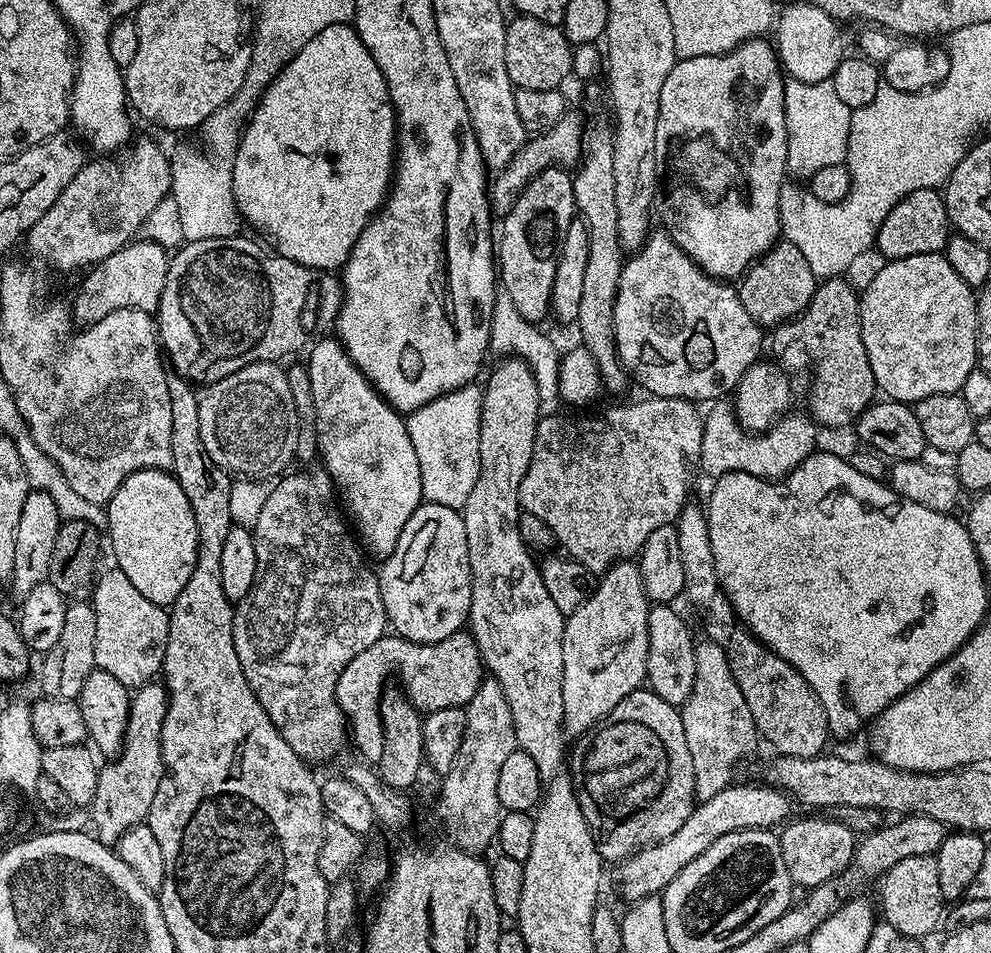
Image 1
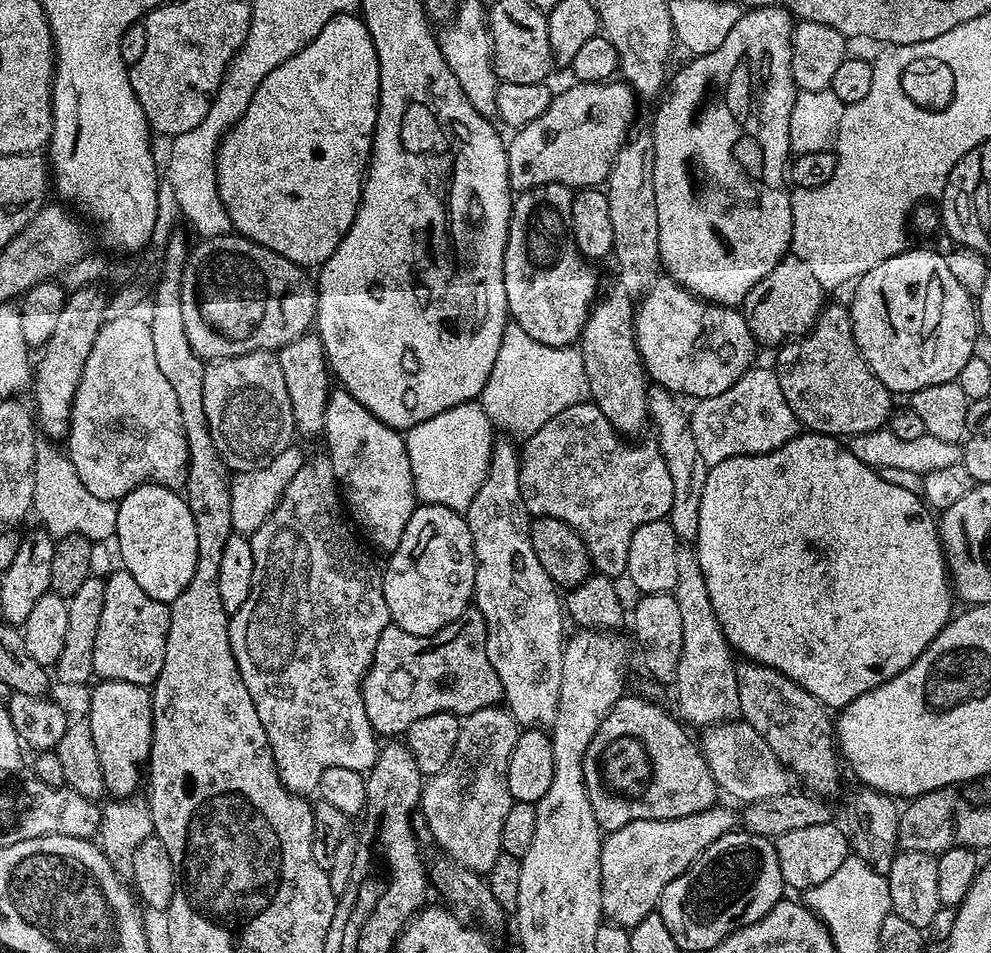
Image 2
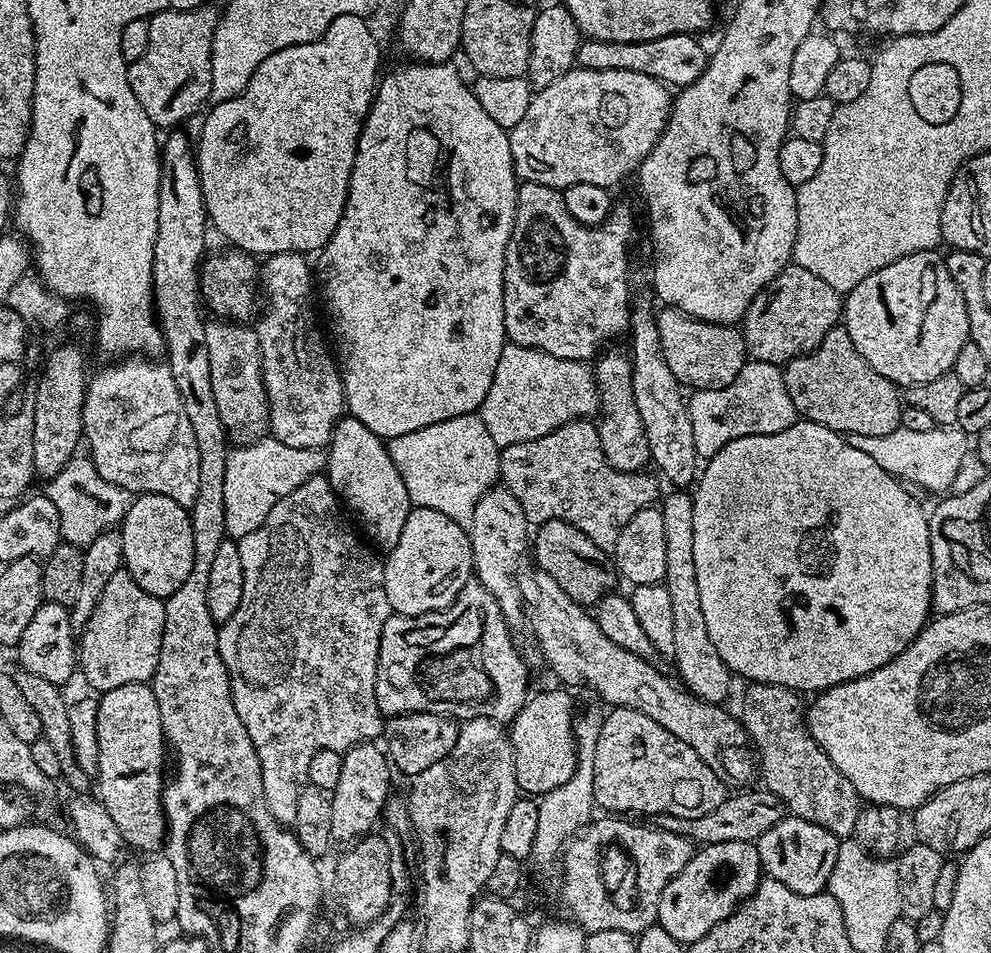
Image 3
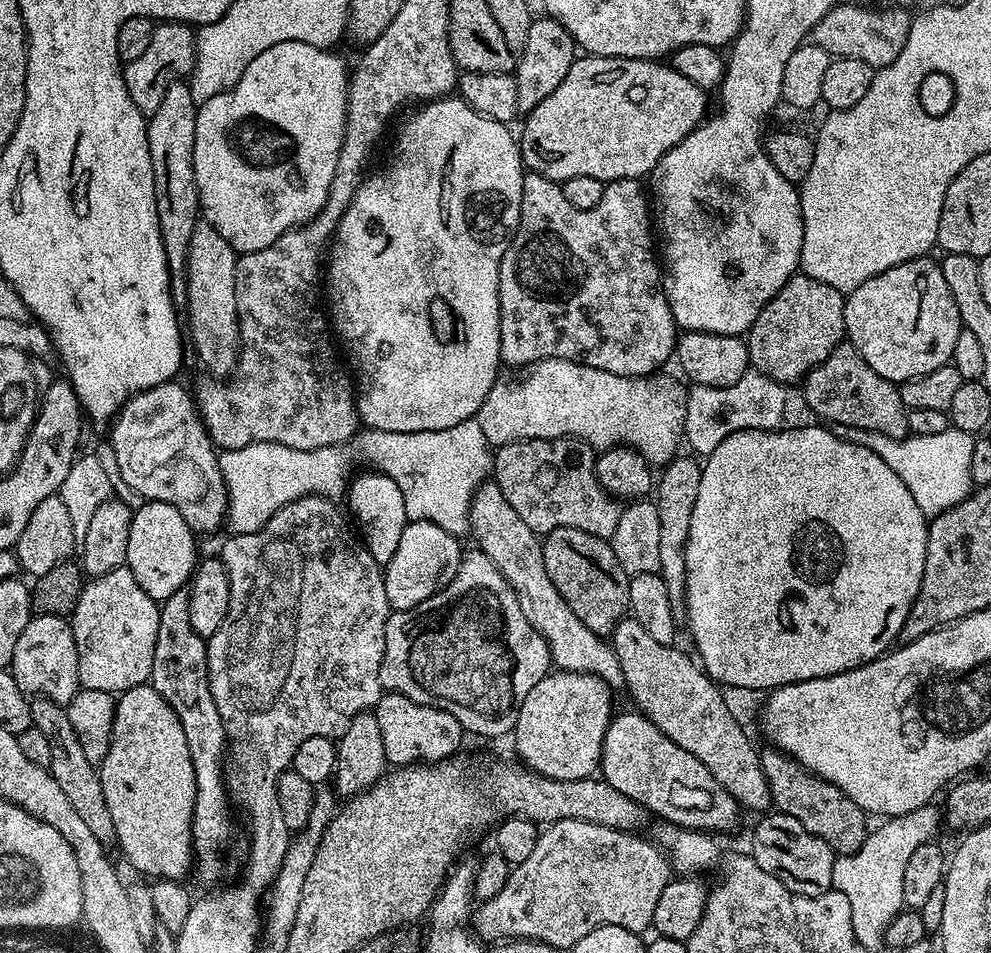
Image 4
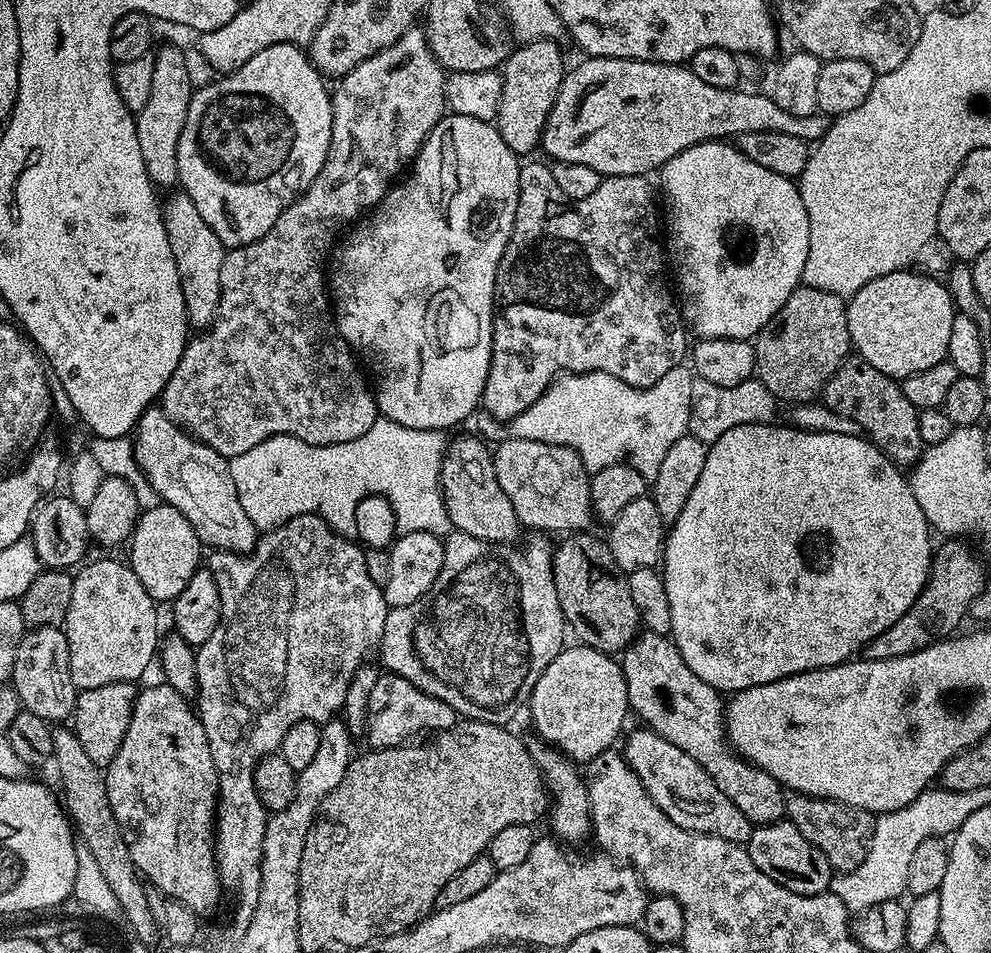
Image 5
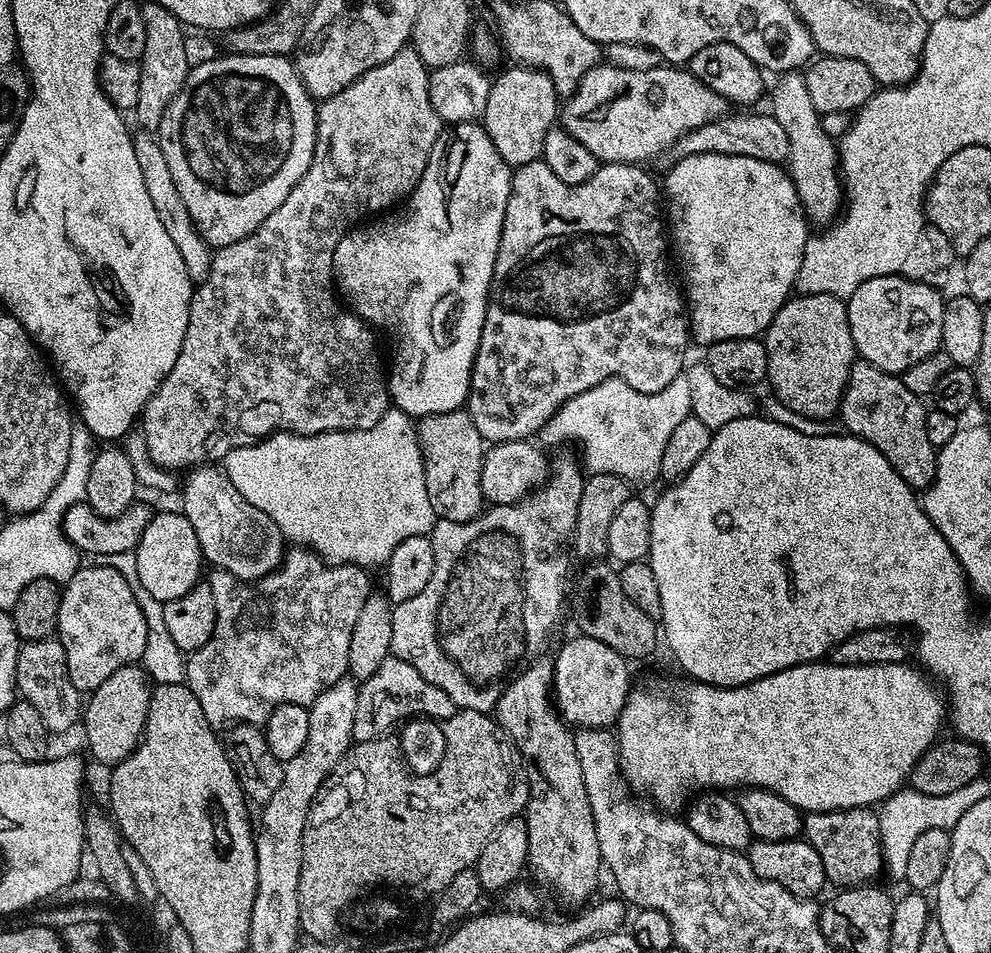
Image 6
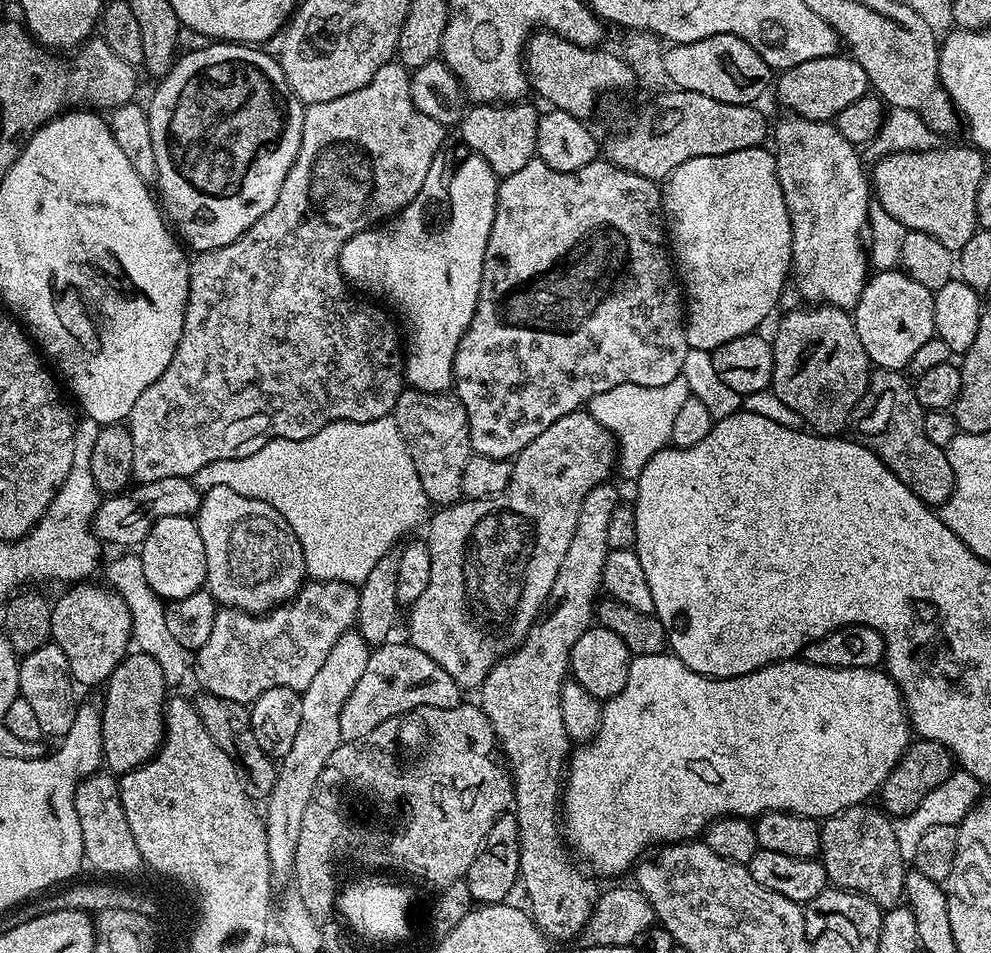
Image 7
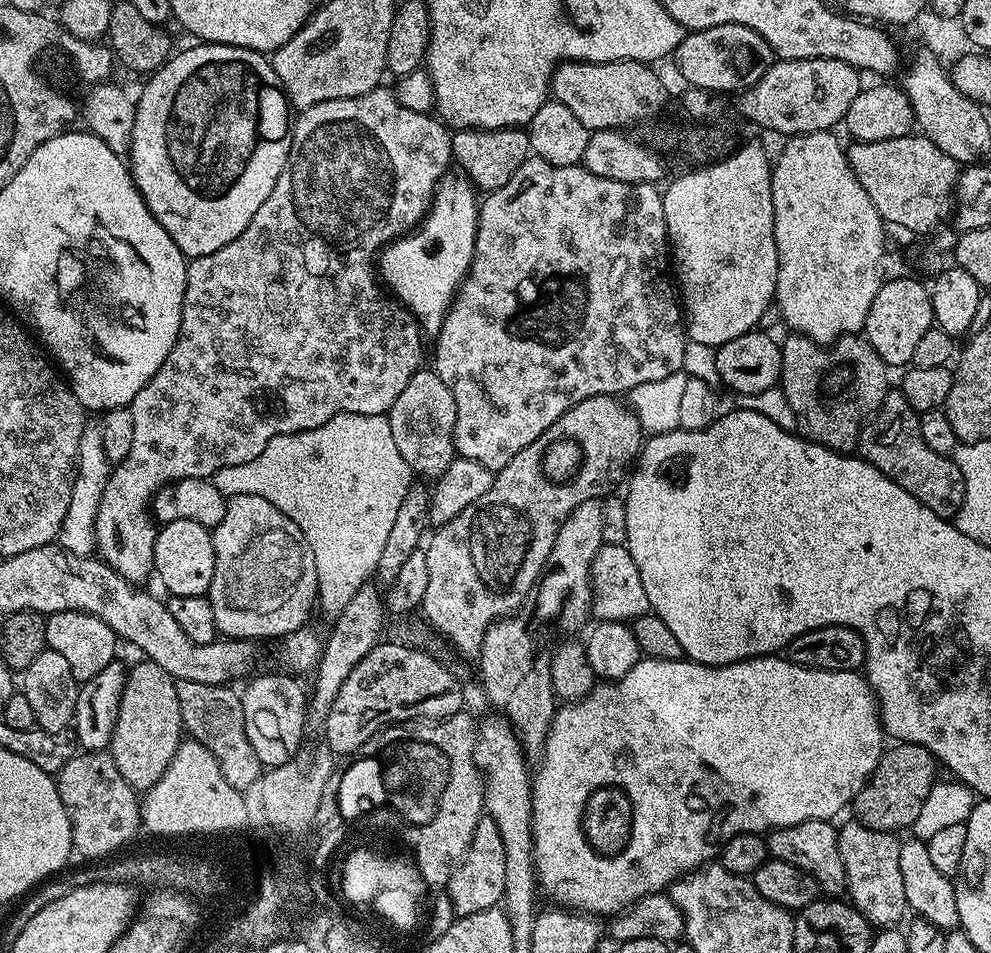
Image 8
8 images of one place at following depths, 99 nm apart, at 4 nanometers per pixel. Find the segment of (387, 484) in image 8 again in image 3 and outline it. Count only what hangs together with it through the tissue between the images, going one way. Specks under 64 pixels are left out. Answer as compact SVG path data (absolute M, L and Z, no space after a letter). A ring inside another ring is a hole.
M476 414L434 422L434 426L396 436L387 441L387 445L394 466L398 466L398 474L402 474L402 482L406 482L412 505L438 510L438 514L446 514L446 518L454 518L454 522L465 526L471 525L474 509L481 498L500 480L500 448ZM275 438L233 447L226 458L226 480L222 482L222 494L226 494L227 535L239 538L254 534L254 530L266 522L266 514L270 514L286 494L302 486L311 476L321 475L325 468L326 456L319 448L286 446L286 442L278 442Z

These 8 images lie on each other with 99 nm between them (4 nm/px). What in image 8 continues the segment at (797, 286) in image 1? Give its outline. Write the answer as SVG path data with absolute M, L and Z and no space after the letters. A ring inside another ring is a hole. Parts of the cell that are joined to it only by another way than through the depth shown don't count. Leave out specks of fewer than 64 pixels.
M860 334L840 336L831 344L815 344L808 336L789 335L788 341L780 344L782 354L782 370L778 387L786 394L786 402L790 402L790 410L794 410L796 432L806 440L826 446L835 452L851 453L857 447L860 431L866 421L878 409L884 395L890 391L888 384L889 365L878 358L878 350L868 344Z

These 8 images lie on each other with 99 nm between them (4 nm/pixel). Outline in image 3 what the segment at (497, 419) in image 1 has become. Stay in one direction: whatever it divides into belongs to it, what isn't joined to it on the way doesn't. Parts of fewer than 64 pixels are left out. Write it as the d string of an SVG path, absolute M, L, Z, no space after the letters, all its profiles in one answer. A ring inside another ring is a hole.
M494 486L478 502L474 509L474 518L470 525L472 537L472 567L475 579L498 602L502 614L510 622L523 617L526 612L522 603L522 584L516 575L524 564L524 559L530 556L530 525L522 506L518 506L518 498L510 494L503 486Z

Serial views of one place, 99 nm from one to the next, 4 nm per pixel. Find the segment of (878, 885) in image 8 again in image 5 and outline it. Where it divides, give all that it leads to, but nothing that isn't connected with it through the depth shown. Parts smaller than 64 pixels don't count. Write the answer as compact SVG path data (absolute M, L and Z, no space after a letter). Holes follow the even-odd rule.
M799 794L789 795L785 799L784 810L787 819L798 826L798 830L802 830L802 838L806 838L806 842L818 846L818 850L826 854L826 862L830 862L833 873L853 872L858 870L858 866L862 866L876 825L873 813L849 804L839 804L836 800Z

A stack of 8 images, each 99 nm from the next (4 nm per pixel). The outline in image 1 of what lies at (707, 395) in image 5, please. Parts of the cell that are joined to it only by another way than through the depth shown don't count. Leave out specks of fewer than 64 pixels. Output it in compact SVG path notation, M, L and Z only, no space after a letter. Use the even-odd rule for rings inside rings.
M726 402L715 403L711 407L713 409L704 416L702 450L698 457L698 465L700 464L703 472L712 476L711 478L719 478L730 472L744 472L764 479L783 479L817 449L819 429L809 417L788 414L776 422L773 430L748 433L737 419L735 409L729 403L728 405L724 403Z

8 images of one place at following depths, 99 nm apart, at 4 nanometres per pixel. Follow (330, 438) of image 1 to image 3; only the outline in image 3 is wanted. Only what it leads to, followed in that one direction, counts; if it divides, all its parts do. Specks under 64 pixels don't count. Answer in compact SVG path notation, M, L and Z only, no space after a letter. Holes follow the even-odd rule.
M345 415L337 422L332 435L332 443L326 452L326 475L328 481L332 483L332 488L336 491L337 497L342 501L343 507L349 513L352 511L360 519L360 524L364 527L365 532L363 532L363 535L377 549L390 550L394 546L398 546L402 526L406 526L406 518L414 505L410 502L406 482L402 482L402 474L398 474L398 466L394 466L394 462L388 453L388 445L381 437L375 436L370 430L366 430L366 426L362 426L362 422L355 420L352 415Z

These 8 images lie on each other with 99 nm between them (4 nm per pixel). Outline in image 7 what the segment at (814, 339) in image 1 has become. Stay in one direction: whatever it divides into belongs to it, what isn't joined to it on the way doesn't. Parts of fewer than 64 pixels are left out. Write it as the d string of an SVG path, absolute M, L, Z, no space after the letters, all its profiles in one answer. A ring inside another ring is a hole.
M876 368L868 378L868 393L854 406L850 428L851 431L856 431L855 439L872 451L894 473L898 482L905 484L922 503L939 506L945 504L954 490L954 470L948 461L947 451L934 446L934 442L930 442L930 438L926 438L925 411L926 409L920 405L916 397L913 381L903 371Z

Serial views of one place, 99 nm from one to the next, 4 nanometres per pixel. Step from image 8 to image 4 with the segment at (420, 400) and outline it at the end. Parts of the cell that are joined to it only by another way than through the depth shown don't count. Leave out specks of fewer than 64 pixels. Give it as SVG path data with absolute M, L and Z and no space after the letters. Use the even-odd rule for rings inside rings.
M485 482L476 489L470 506L470 536L480 543L477 544L479 551L492 559L515 590L522 614L526 614L530 624L547 642L553 665L565 672L594 674L605 680L609 688L619 689L624 682L622 666L611 643L603 636L596 636L594 630L587 628L578 614L566 606L566 598L558 594L554 582L550 582L550 574L546 574L541 537L518 518L518 510L506 502L506 494L502 494L495 482Z

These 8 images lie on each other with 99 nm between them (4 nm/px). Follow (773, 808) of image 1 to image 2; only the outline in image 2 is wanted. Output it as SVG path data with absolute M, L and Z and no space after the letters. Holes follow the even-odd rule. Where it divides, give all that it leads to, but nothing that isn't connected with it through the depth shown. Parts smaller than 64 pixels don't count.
M713 806L698 814L686 814L673 820L639 820L630 822L618 830L607 833L600 842L600 911L609 924L618 924L621 928L631 929L642 918L657 911L662 890L681 876L707 848L718 838L733 831L738 824L738 816L728 808Z

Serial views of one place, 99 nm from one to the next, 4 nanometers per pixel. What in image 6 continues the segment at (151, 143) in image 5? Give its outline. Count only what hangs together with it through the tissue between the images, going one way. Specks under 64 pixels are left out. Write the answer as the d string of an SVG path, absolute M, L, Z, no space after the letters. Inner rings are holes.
M155 2L140 4L142 22L146 22L146 50L142 50L140 81L138 82L138 102L134 109L136 120L144 130L159 129L162 114L166 114L166 106L174 102L178 90L188 77L190 59L188 60L188 44L184 41L185 25L166 6L158 6Z

